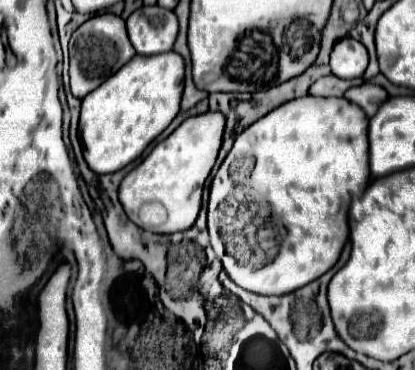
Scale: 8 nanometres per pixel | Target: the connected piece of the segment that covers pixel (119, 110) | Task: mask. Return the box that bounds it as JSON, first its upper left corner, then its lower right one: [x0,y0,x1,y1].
[80,51,184,173]

